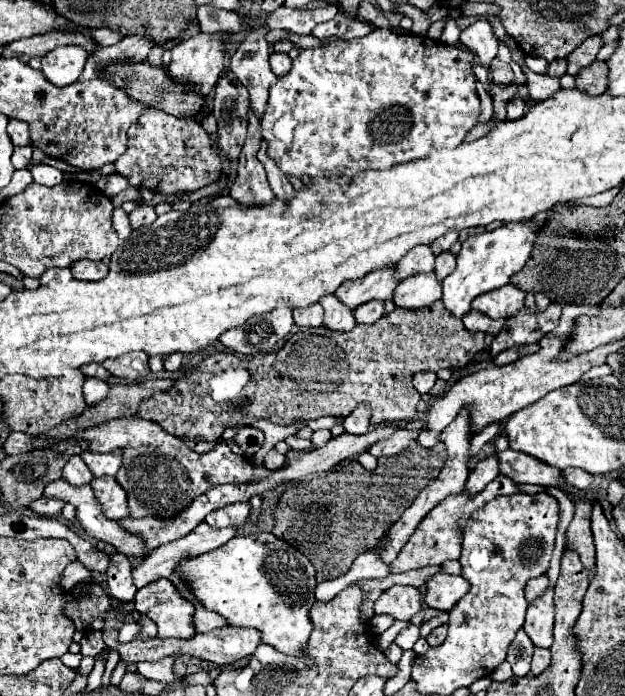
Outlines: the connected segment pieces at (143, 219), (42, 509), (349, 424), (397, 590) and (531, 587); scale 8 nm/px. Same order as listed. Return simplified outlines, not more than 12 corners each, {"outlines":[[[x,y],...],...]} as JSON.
{"outlines":[[[141,205],[129,213],[131,227],[151,225],[157,219],[153,205]],[[37,499],[31,505],[37,515],[57,517],[63,505],[59,499]],[[359,403],[345,419],[347,433],[367,433],[371,407]],[[393,585],[375,601],[375,613],[409,621],[421,609],[423,593]],[[541,575],[525,585],[529,603],[543,595],[549,587],[549,577]]]}

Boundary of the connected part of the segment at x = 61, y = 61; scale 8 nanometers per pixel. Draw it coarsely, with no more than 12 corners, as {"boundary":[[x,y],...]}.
{"boundary":[[57,47],[43,57],[43,75],[59,87],[79,79],[81,47]]}

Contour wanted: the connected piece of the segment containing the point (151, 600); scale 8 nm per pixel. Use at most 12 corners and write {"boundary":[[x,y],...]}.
{"boundary":[[171,579],[135,595],[135,607],[159,627],[157,637],[195,635],[193,603]]}

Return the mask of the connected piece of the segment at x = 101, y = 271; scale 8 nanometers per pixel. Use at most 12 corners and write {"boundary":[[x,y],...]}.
{"boundary":[[77,261],[71,265],[75,279],[99,281],[107,275],[101,261]]}

